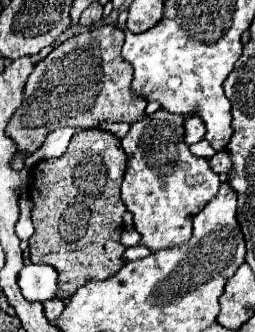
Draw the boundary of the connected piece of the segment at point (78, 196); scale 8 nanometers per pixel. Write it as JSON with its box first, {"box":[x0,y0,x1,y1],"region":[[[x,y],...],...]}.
{"box":[28,129,126,299],"region":[[[100,129],[74,133],[62,157],[32,167],[30,199],[34,203],[32,223],[36,231],[28,239],[30,261],[52,265],[58,271],[58,299],[74,295],[80,285],[92,279],[108,279],[124,265],[120,259],[126,251],[120,243],[122,215],[126,211],[120,201],[124,171],[126,155],[120,139]]]}

